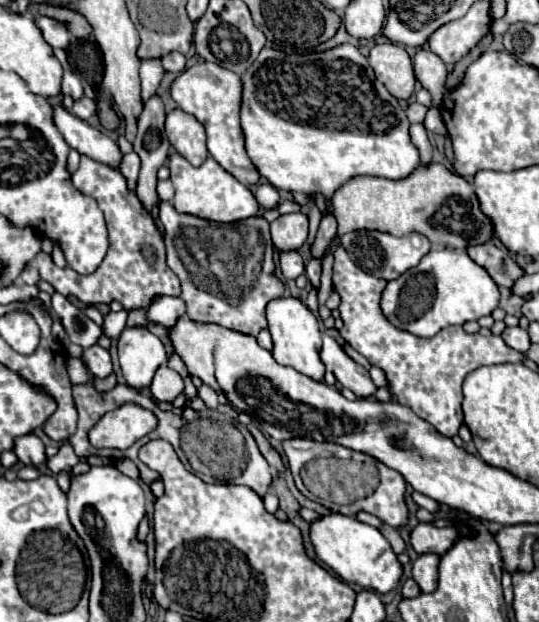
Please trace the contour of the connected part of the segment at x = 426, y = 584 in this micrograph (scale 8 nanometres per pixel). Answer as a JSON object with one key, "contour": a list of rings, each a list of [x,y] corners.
{"contour":[[[422,554],[412,566],[412,578],[418,582],[422,592],[434,592],[438,586],[438,554]]]}

